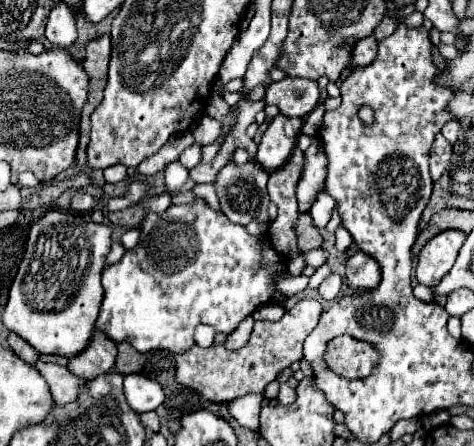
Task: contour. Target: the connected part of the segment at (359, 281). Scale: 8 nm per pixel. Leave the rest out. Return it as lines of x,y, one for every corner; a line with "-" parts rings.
356,252
346,262
346,280
354,290
374,290
380,284
380,270
364,252

